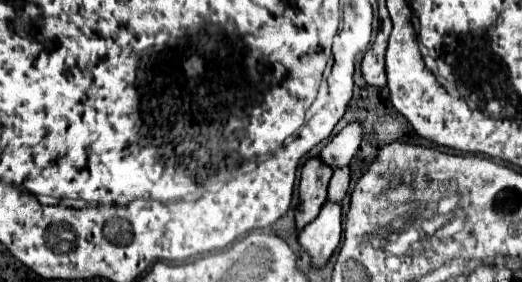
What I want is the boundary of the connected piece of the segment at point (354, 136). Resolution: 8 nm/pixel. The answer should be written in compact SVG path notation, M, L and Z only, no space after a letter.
M358 121L346 125L342 133L338 133L320 153L322 163L326 163L332 169L342 169L348 167L356 149L360 147L362 141L362 125Z

